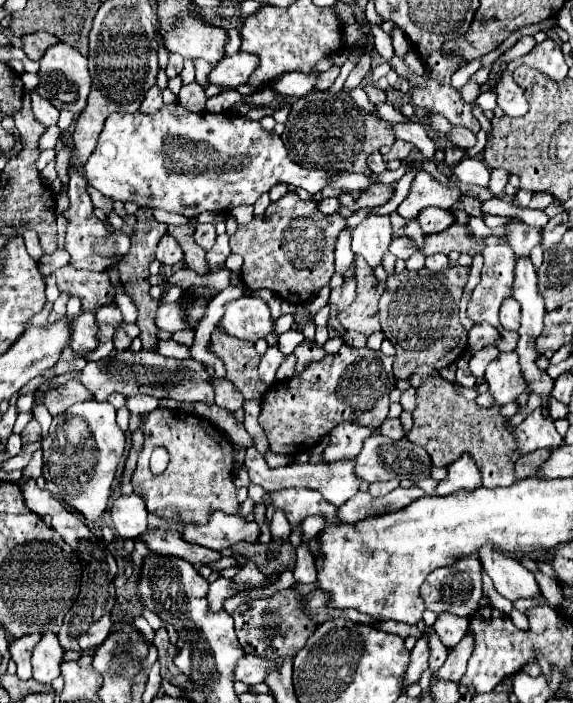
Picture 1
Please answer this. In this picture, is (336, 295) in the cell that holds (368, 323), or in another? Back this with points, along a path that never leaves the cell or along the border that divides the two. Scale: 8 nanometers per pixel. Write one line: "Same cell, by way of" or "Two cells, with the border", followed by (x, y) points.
Two cells, with the border (336, 313), (340, 311), (344, 312), (354, 302), (354, 299), (356, 298), (356, 282), (353, 277)

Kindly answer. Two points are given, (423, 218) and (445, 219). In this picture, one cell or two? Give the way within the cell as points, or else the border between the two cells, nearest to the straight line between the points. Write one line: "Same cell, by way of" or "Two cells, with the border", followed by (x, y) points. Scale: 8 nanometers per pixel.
Same cell, by way of (434, 216)

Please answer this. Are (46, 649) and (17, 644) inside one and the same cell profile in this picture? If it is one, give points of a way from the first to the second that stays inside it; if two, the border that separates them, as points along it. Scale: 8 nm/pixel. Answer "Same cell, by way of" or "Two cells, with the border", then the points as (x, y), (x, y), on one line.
Two cells, with the border (32, 678), (33, 667), (31, 666), (31, 654), (34, 650), (34, 647), (40, 642), (41, 636)

